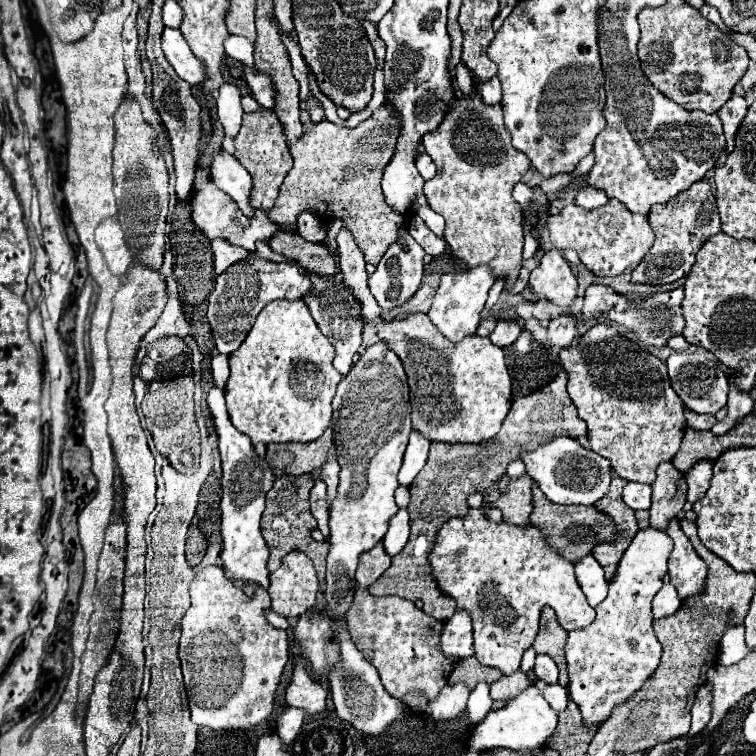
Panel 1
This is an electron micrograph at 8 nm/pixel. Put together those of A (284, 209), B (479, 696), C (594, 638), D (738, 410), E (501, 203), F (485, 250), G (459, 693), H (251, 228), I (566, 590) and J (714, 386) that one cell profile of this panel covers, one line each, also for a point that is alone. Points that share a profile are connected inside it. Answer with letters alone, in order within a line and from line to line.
A
B
C
D
E F
G
H
I
J

